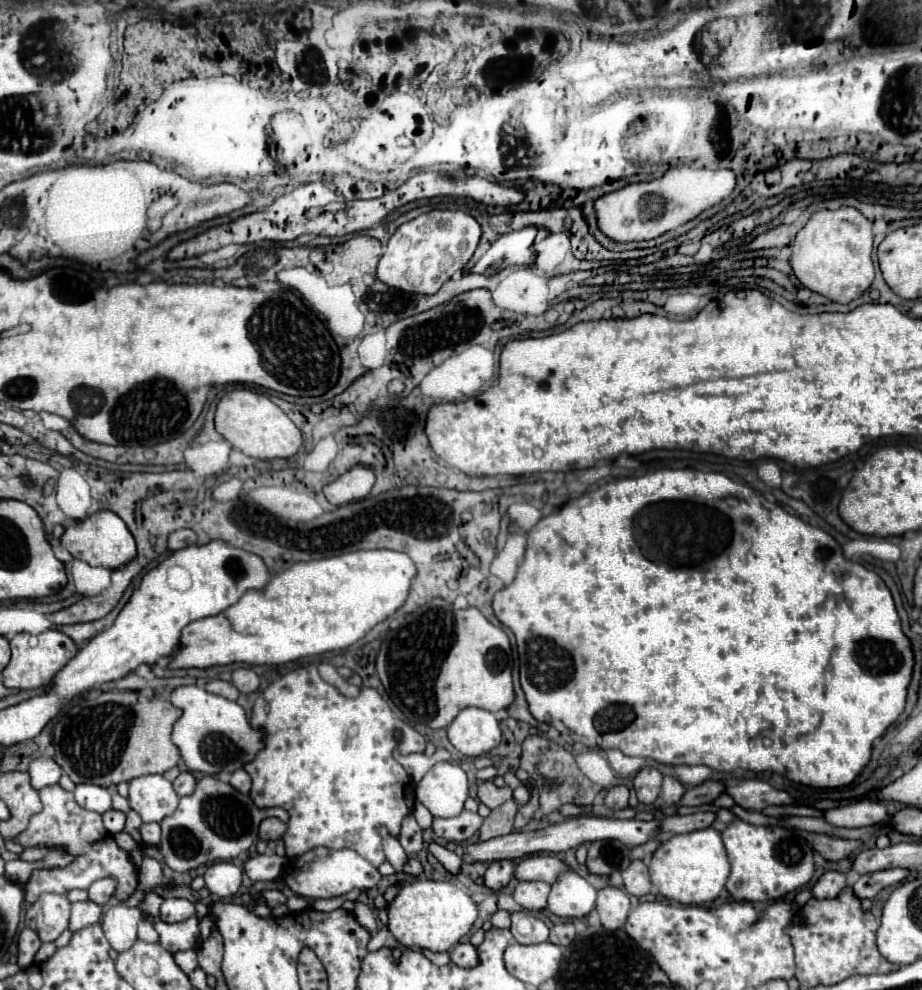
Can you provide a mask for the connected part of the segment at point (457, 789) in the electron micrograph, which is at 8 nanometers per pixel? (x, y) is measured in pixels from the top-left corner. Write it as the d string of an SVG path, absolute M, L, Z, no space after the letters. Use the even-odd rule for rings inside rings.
M436 762L416 784L416 800L422 802L434 818L458 816L468 798L466 772L452 762Z

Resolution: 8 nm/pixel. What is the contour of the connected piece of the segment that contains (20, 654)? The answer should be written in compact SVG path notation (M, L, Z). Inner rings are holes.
M46 630L42 634L36 636L36 644L32 646L32 636L30 634L16 634L10 640L10 648L12 648L12 658L8 662L8 666L2 670L2 684L6 688L16 688L16 690L34 690L34 688L42 688L46 684L50 684L50 680L70 662L70 658L74 658L76 644L64 636L58 630Z

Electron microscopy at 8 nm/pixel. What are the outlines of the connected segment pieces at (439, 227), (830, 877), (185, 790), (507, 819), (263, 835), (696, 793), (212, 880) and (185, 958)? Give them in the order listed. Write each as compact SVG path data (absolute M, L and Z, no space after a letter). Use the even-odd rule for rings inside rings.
M432 210L426 214L416 216L414 220L402 224L396 228L396 232L390 236L388 244L384 246L384 254L376 268L376 278L390 288L402 290L402 292L414 292L414 294L436 294L440 286L456 272L466 266L466 262L472 258L476 246L480 240L480 226L478 222L460 210Z
M832 870L832 872L824 872L824 876L812 888L812 894L818 900L836 898L844 888L846 888L846 876L842 872L834 872Z
M180 772L180 776L174 780L174 790L178 796L188 796L194 792L196 778L190 772Z
M508 800L504 802L502 806L494 808L490 812L490 816L484 820L482 828L480 828L480 838L478 842L486 842L490 838L496 838L496 836L504 836L504 834L510 834L514 828L512 828L512 822L514 822L514 816L518 812L518 802L516 800Z
M268 816L262 820L260 828L258 828L258 840L280 840L282 834L286 832L286 822L274 818L274 816Z
M706 780L704 784L700 784L700 786L690 786L690 788L686 790L686 794L682 796L680 806L702 806L702 804L708 804L708 802L712 802L714 798L718 798L724 790L726 790L724 782Z
M216 862L206 870L204 880L212 896L230 898L238 892L242 884L242 868L232 862Z
M194 950L176 952L176 954L174 954L174 962L176 962L178 968L180 968L182 972L186 972L186 974L190 974L190 972L198 966L198 962L196 962L196 952L194 952Z

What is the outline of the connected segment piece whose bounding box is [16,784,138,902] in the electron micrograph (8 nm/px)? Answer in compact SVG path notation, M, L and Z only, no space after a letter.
M58 784L46 786L40 790L42 800L42 812L34 814L30 818L28 828L16 838L18 844L24 848L30 846L64 846L66 852L74 854L76 860L66 868L46 868L46 870L34 870L28 884L26 884L26 902L34 902L42 892L56 892L56 894L68 894L74 888L88 890L88 886L100 878L112 876L118 880L116 898L128 898L136 884L138 884L138 872L132 866L128 854L120 850L112 838L112 834L104 828L102 816L84 810L74 802L72 792L62 790Z

